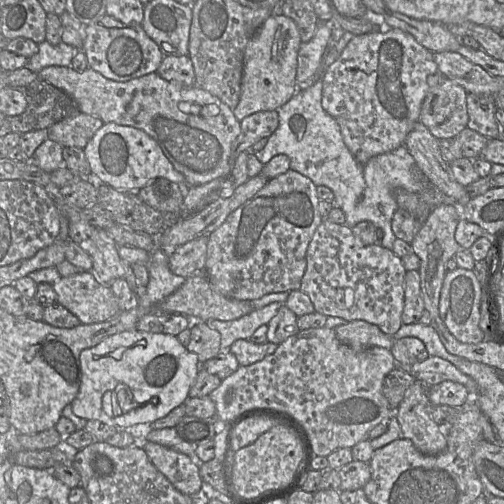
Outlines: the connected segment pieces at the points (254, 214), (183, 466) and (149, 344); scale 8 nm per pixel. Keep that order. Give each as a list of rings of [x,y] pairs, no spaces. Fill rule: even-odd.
[[[292,169],[272,179],[234,210],[208,238],[204,274],[219,294],[253,301],[270,293],[300,290],[308,245],[323,221],[315,184]]]
[[[143,441],[143,450],[176,490],[187,496],[200,490],[202,479],[199,465],[193,463],[187,455],[149,441]]]
[[[136,329],[106,337],[98,345],[84,349],[79,360],[81,380],[78,393],[70,403],[73,414],[87,421],[98,420],[118,429],[150,424],[183,404],[200,369],[197,355],[181,345],[176,336]],[[118,347],[124,347],[120,360],[111,356],[111,352]],[[119,384],[128,387],[127,390],[119,388],[115,394],[122,414],[109,416],[103,410],[102,398]]]

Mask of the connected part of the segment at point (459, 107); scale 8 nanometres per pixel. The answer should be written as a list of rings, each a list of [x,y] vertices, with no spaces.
[[[441,73],[439,83],[429,88],[422,103],[419,121],[437,140],[455,138],[467,127],[469,119],[466,105],[467,94],[464,87],[454,83]]]

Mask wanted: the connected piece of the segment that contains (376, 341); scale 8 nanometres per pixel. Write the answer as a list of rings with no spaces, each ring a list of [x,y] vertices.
[[[364,320],[347,321],[334,328],[337,338],[354,350],[364,350],[377,346],[391,349],[395,339],[387,335],[375,324]]]

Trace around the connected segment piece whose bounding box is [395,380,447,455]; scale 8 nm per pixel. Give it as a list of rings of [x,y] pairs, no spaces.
[[[418,380],[406,390],[404,399],[395,410],[395,416],[402,430],[402,437],[410,439],[415,447],[426,455],[436,455],[447,446],[446,430],[433,420],[431,412],[432,404],[428,397],[427,387]]]

